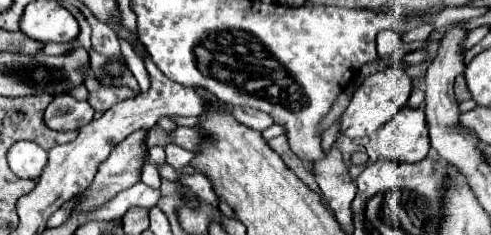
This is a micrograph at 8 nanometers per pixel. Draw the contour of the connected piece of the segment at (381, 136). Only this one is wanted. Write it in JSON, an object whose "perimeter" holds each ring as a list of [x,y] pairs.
{"perimeter":[[[404,107],[376,133],[374,141],[384,159],[404,163],[422,161],[430,151],[424,111]]]}

